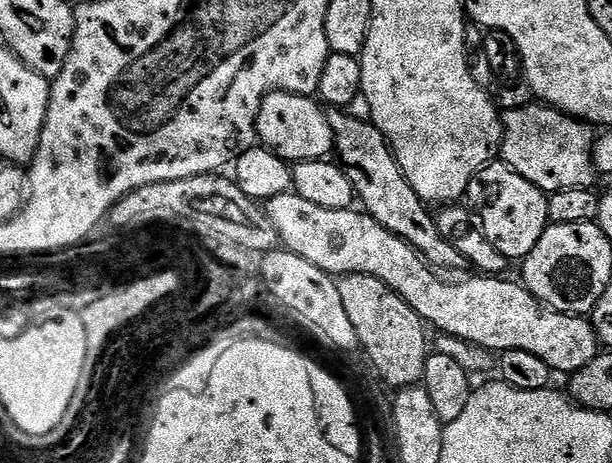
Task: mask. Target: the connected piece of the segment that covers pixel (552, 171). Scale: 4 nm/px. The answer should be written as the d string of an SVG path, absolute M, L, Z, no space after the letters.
M527 105L512 109L502 115L500 159L516 173L520 173L520 177L532 181L532 185L547 193L577 187L593 188L596 172L594 139L590 131L591 128L581 119L565 115L554 107Z

